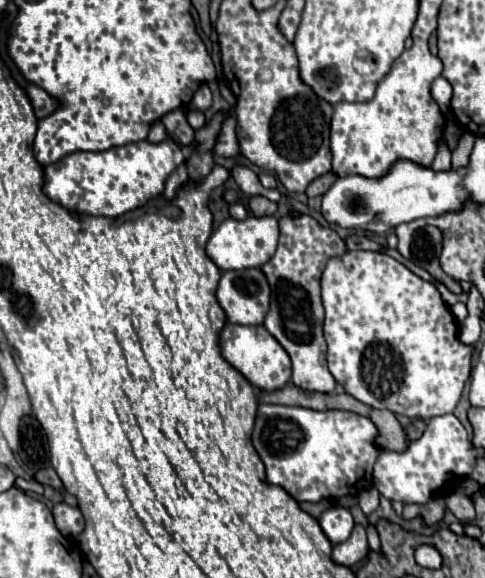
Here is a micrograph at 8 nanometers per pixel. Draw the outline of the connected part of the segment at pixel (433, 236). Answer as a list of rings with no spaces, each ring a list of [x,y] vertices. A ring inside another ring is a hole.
[[[427,224],[425,228],[421,228],[415,236],[415,242],[411,246],[411,254],[413,254],[413,262],[421,268],[425,268],[435,280],[439,280],[441,284],[445,284],[453,294],[461,294],[461,286],[447,276],[441,266],[439,266],[439,254],[441,254],[441,230],[437,226]]]

